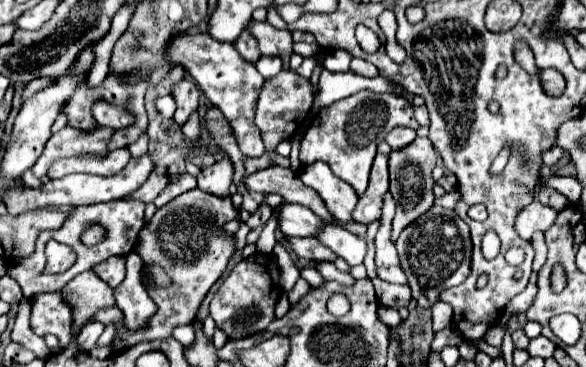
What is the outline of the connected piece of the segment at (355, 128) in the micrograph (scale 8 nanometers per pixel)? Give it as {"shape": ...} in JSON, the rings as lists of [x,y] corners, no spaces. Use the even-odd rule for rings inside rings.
{"shape":[[[370,90],[356,92],[348,98],[336,100],[334,104],[322,108],[314,116],[312,126],[302,138],[300,162],[302,164],[312,164],[316,160],[326,162],[340,180],[348,182],[362,196],[364,188],[368,186],[368,174],[372,160],[376,156],[376,146],[386,138],[386,134],[392,128],[398,126],[406,126],[414,130],[418,128],[412,104],[404,96],[376,94]]]}

